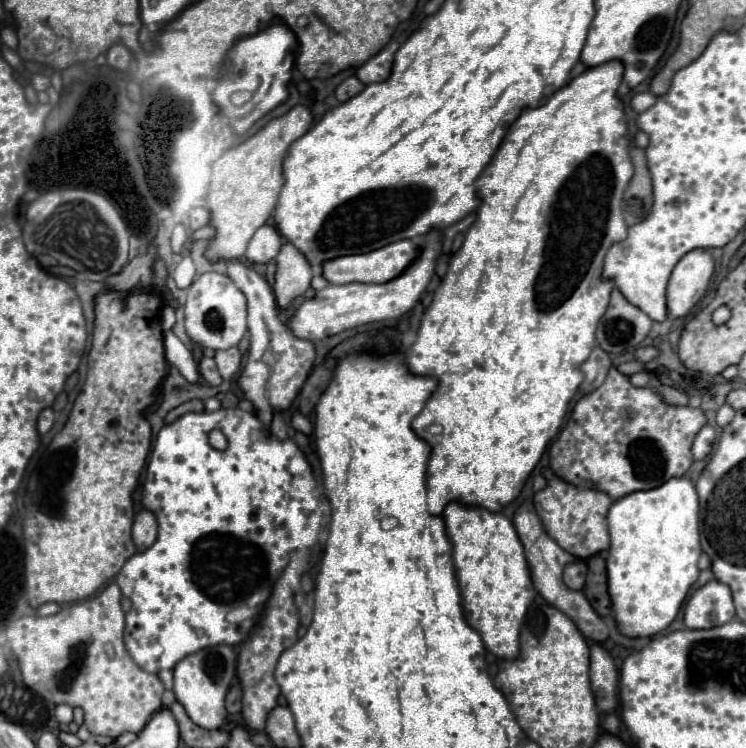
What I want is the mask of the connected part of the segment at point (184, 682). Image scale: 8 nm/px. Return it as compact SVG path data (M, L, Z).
M232 646L204 648L190 654L174 668L174 694L176 700L186 708L186 714L194 724L206 730L218 730L228 724L226 712L226 692L236 676L236 654Z

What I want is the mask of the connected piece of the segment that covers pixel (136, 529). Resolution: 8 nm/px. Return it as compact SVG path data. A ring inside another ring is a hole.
M144 508L142 512L136 514L131 529L131 536L134 538L134 544L136 544L136 548L140 552L150 548L156 542L158 524L156 524L156 518L154 518L154 514L150 510Z

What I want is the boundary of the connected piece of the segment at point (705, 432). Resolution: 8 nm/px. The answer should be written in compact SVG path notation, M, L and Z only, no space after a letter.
M706 424L706 426L704 426L698 434L696 434L694 444L692 444L692 454L694 454L694 460L702 460L702 458L706 458L706 456L710 454L714 438L716 438L714 428Z

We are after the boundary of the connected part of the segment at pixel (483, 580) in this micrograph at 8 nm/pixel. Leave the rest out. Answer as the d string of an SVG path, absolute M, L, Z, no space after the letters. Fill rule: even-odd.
M450 502L442 516L454 550L454 568L468 624L480 632L484 646L492 654L516 658L520 626L536 590L514 524L502 512L464 506L460 502Z

